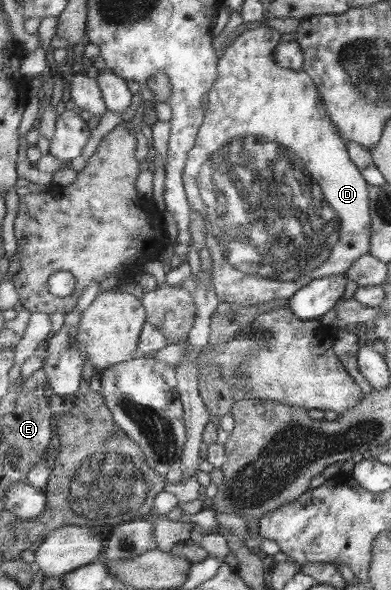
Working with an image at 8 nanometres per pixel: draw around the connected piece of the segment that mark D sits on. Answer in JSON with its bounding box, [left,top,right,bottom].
[183,25,372,306]

